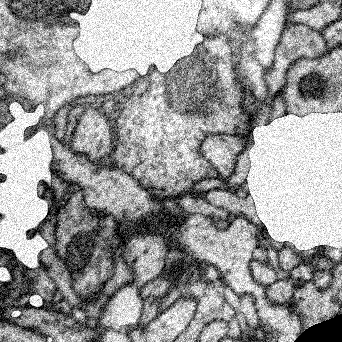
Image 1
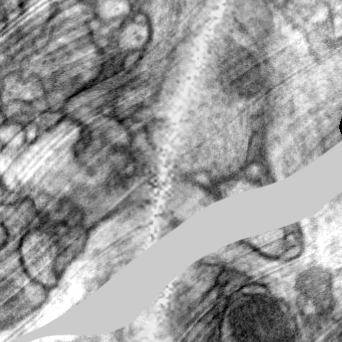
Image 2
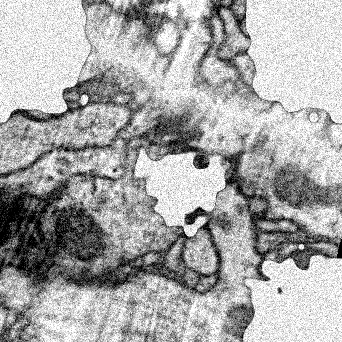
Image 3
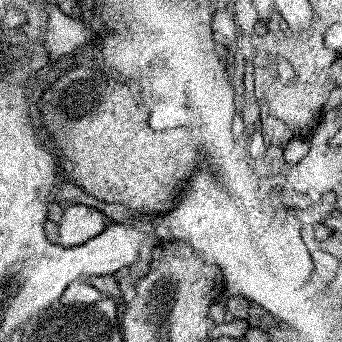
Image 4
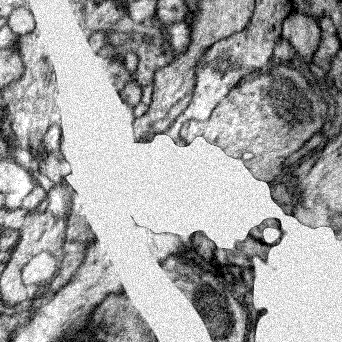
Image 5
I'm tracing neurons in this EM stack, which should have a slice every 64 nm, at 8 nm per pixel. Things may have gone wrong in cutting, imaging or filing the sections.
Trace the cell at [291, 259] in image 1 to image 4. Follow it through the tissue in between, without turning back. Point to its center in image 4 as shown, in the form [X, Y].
[276, 134]

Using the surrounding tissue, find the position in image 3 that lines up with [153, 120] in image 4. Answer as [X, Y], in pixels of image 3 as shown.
[112, 177]

